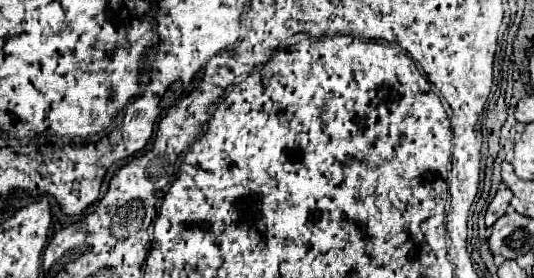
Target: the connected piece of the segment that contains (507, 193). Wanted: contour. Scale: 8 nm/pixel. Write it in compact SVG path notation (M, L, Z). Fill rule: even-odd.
M500 188L494 196L494 200L490 202L488 210L486 210L486 226L492 226L500 216L506 214L508 206L510 206L510 198L512 198L512 190L508 188Z

